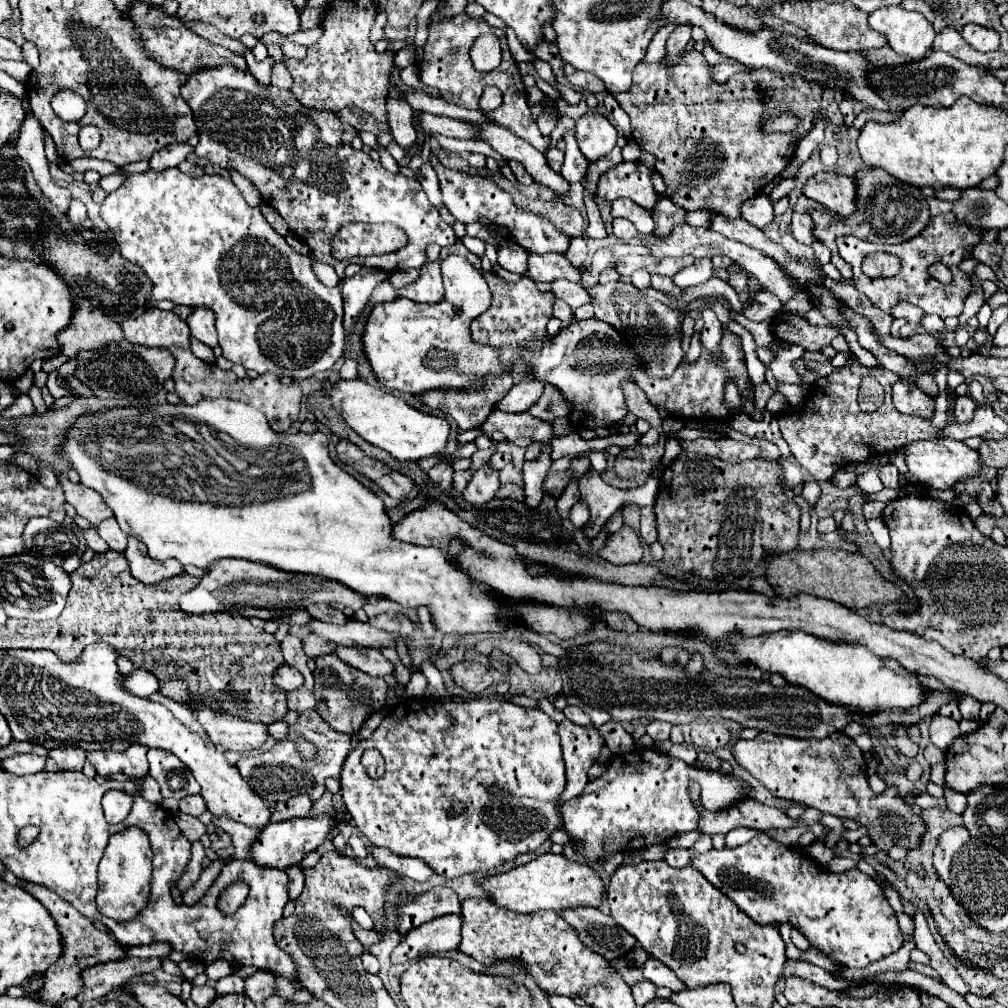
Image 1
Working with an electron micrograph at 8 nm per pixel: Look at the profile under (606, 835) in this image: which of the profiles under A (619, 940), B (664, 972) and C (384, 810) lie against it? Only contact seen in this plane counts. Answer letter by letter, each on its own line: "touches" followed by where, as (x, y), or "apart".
A: apart
B: apart
C: touches (560, 816)

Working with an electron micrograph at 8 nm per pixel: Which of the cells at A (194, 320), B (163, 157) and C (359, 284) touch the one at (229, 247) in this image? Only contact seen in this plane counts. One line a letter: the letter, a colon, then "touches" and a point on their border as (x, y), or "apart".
A: touches (215, 319)
B: touches (164, 169)
C: touches (343, 310)

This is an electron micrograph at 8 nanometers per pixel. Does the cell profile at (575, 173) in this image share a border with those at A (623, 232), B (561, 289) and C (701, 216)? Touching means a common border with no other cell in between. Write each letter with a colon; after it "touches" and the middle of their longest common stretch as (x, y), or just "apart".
A: apart
B: apart
C: apart

